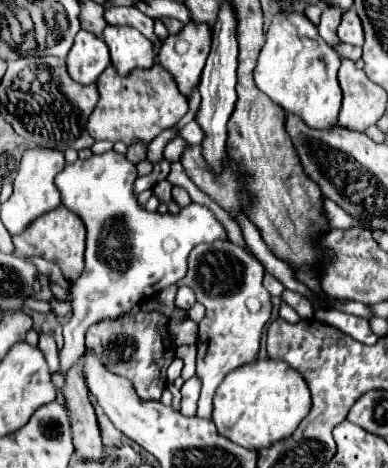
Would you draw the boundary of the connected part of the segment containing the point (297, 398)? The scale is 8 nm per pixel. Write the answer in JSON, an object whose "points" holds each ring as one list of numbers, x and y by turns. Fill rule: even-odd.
{"points":[[255,360,225,376,215,394,213,422,229,440,261,450,289,438,311,410,311,392,303,376,283,360]]}

